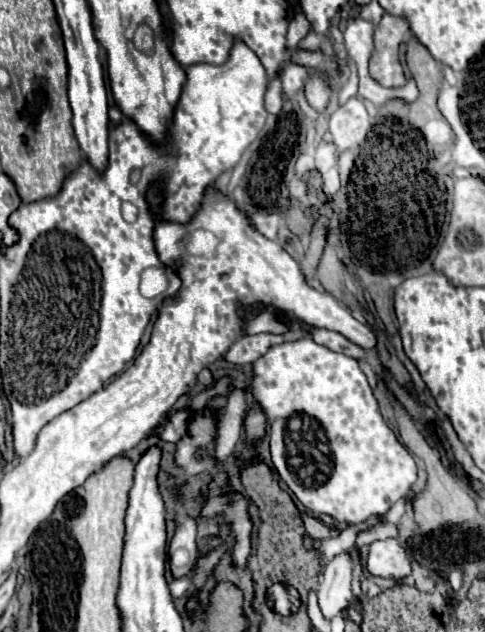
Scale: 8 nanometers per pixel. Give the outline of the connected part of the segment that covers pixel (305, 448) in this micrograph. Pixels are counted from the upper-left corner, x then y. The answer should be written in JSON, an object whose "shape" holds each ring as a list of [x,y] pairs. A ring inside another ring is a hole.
{"shape":[[[302,338],[302,340],[294,340],[294,342],[284,342],[284,344],[278,344],[278,346],[272,346],[260,360],[256,360],[252,364],[252,372],[254,372],[254,378],[252,378],[252,394],[254,394],[254,402],[258,404],[258,408],[266,414],[266,418],[270,420],[270,428],[272,428],[272,436],[270,436],[270,450],[272,450],[272,462],[274,462],[274,470],[280,474],[280,478],[290,486],[290,490],[296,494],[296,498],[300,500],[300,504],[312,512],[312,514],[330,514],[334,518],[338,518],[340,522],[352,522],[352,524],[358,524],[358,522],[364,522],[368,516],[372,514],[386,514],[388,508],[392,504],[396,504],[402,496],[410,494],[410,486],[414,484],[416,480],[416,464],[410,456],[410,452],[398,442],[398,438],[394,436],[394,432],[386,426],[386,422],[382,420],[380,412],[378,412],[378,402],[374,398],[373,390],[364,376],[364,372],[360,370],[358,366],[358,360],[346,356],[346,354],[338,354],[338,352],[332,352],[320,344],[316,344],[312,338]],[[294,414],[302,414],[304,416],[304,428],[306,428],[306,442],[286,442],[286,428],[288,428],[288,420],[294,416]]]}

